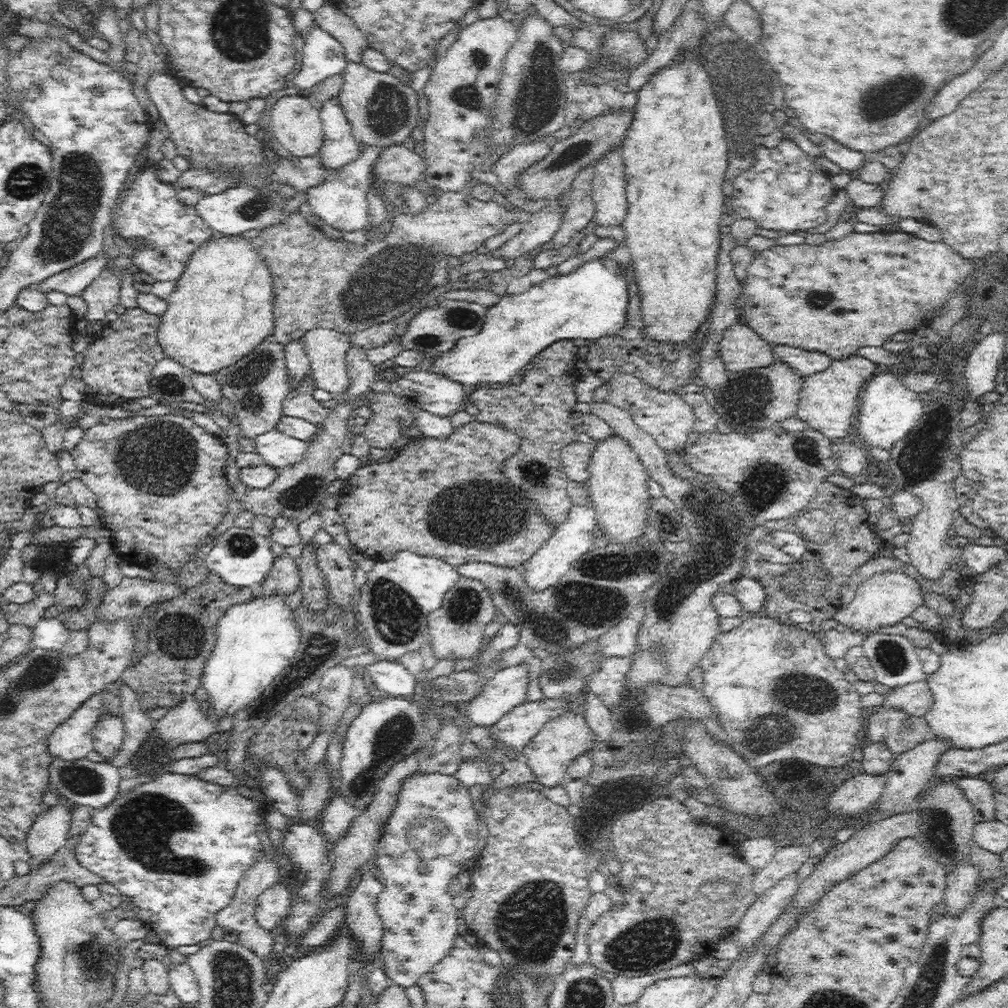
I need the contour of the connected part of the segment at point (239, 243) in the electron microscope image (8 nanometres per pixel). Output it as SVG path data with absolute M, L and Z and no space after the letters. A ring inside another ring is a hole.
M214 234L186 262L184 272L167 298L166 309L157 330L157 339L167 356L187 370L200 374L214 374L232 366L264 339L272 338L274 332L273 280L265 257L252 246L250 238Z

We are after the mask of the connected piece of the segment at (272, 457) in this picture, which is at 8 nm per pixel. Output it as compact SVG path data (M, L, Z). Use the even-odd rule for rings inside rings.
M278 428L268 430L255 438L256 452L263 464L278 470L288 468L295 462L302 462L309 442L292 438Z

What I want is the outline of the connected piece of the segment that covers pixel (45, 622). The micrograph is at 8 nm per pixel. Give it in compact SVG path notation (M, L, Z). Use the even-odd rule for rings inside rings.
M59 617L42 618L33 626L31 644L33 648L60 652L70 633Z

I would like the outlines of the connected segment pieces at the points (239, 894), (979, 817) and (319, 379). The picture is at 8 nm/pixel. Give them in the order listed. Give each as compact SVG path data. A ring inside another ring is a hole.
M264 852L260 853L250 868L242 875L242 878L234 890L234 896L226 908L218 911L216 924L226 931L226 937L236 940L238 945L242 945L258 955L262 961L266 962L272 956L272 945L275 943L273 934L264 930L256 920L255 908L258 895L261 895L267 888L276 884L278 880L278 865L272 857L268 857Z
M959 777L952 783L958 785L962 793L966 794L966 798L974 808L977 823L995 820L994 791L988 781L973 777Z
M317 328L305 333L301 341L317 388L329 392L333 399L341 397L349 383L344 360L350 343L349 337L336 330Z

